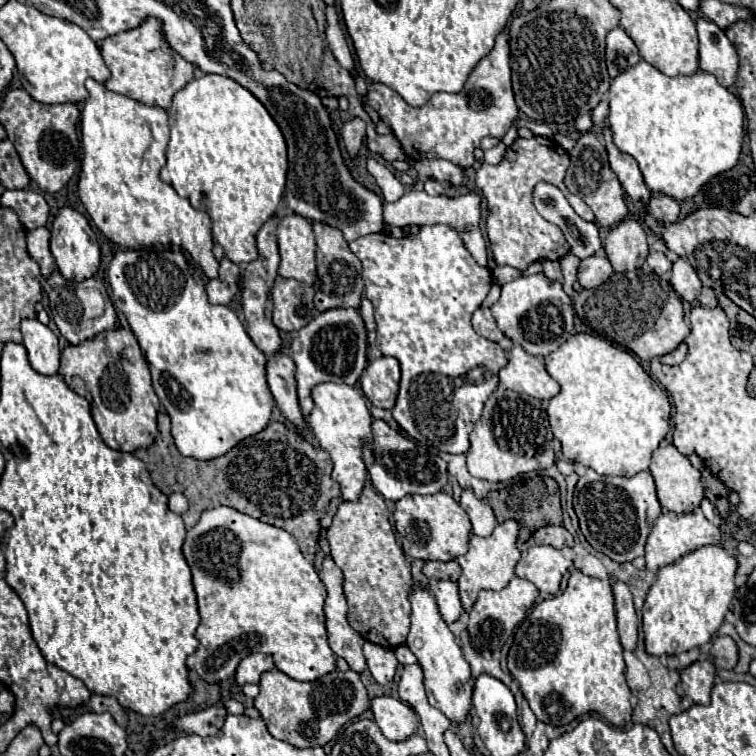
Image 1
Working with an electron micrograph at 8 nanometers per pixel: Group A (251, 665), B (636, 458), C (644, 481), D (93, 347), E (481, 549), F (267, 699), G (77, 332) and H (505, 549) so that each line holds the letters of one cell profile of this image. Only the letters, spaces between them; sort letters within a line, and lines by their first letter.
A
B
C
D
E H
F
G

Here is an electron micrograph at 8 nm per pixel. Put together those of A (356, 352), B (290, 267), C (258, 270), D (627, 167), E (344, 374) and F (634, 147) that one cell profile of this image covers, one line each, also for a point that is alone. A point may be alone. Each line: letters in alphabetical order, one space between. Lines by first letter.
A E
B
C
D
F

